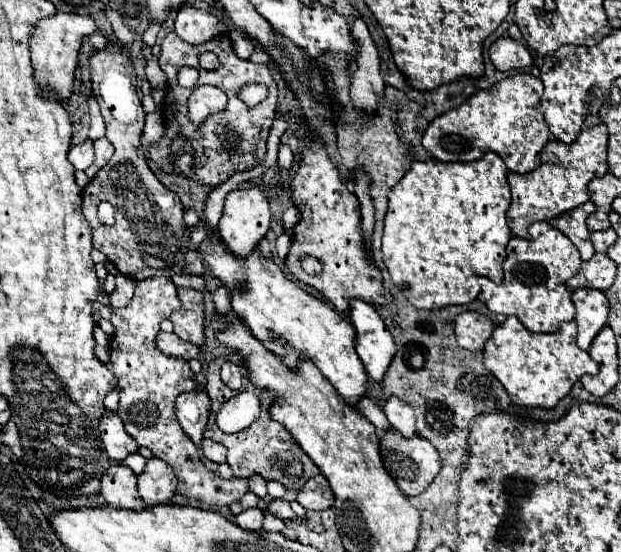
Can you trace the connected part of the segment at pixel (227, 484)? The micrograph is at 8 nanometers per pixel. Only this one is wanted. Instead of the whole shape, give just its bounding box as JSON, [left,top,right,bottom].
[109,276,249,506]

